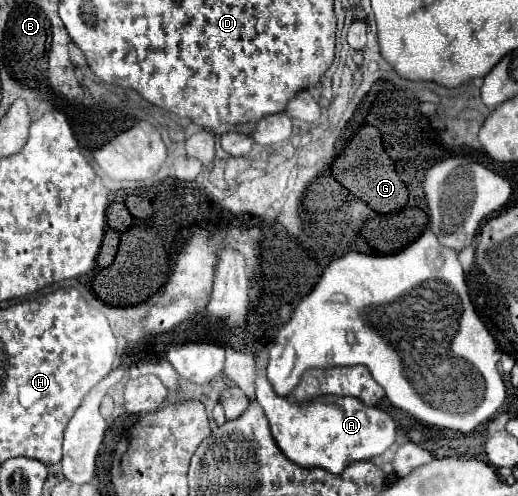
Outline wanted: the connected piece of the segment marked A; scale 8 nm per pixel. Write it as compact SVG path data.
M266 373L256 374L256 400L264 408L272 436L284 456L304 468L324 468L340 474L350 462L380 456L396 440L394 420L376 406L366 406L352 396L318 396L310 402L290 402L276 396Z

